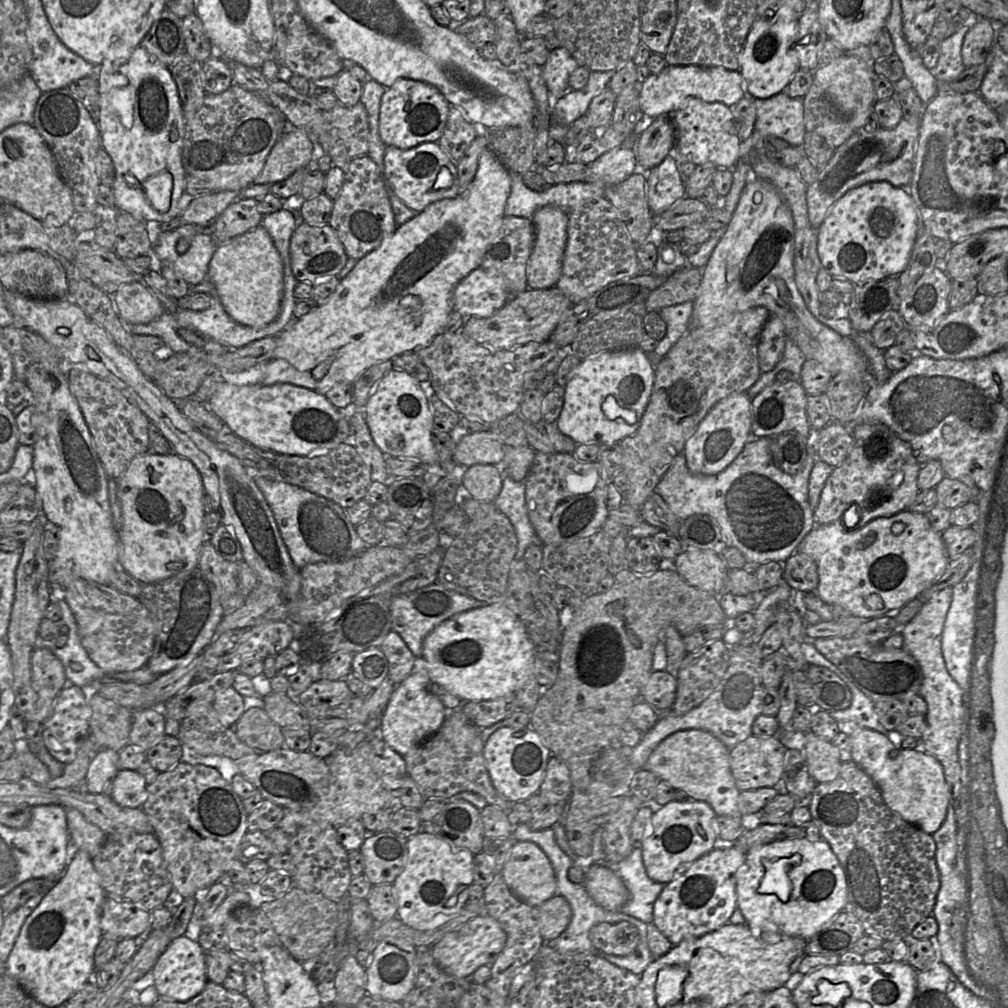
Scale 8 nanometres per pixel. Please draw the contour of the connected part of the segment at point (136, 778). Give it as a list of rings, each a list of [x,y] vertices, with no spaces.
[[[120,769],[111,781],[111,797],[119,806],[140,808],[147,800],[148,784],[138,771]]]

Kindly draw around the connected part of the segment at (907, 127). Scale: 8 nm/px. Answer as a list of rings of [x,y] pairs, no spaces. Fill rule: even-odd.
[[[903,118],[892,129],[879,128],[873,133],[856,131],[835,150],[827,165],[819,170],[818,178],[807,187],[808,217],[819,228],[834,203],[848,190],[877,181],[887,181],[895,187],[908,188],[911,183],[921,120]]]

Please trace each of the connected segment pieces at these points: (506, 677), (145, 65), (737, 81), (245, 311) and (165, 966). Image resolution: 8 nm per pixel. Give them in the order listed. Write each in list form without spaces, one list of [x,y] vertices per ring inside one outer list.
[[[502,603],[486,604],[485,606],[470,609],[461,612],[436,626],[423,641],[422,657],[416,657],[412,672],[419,669],[427,669],[432,683],[442,686],[451,694],[459,697],[463,701],[483,701],[494,700],[496,698],[508,696],[516,693],[516,691],[525,683],[525,681],[533,675],[534,666],[534,644],[528,634],[527,628],[521,621],[519,616],[515,614],[509,607]]]
[[[139,46],[123,64],[105,62],[97,70],[99,86],[99,112],[101,146],[111,157],[116,178],[112,186],[115,198],[114,208],[98,205],[94,212],[77,213],[72,227],[77,234],[94,230],[106,218],[114,218],[118,211],[126,211],[136,218],[147,221],[166,222],[180,216],[178,202],[185,191],[186,172],[182,164],[185,122],[177,85],[170,69],[155,56]]]
[[[698,65],[668,66],[659,73],[650,74],[639,85],[640,107],[648,118],[669,116],[686,106],[691,98],[707,103],[721,102],[729,107],[735,106],[740,99],[748,96],[744,79],[739,71],[730,71],[723,67],[704,67]]]
[[[259,225],[217,246],[207,279],[215,286],[227,314],[237,323],[263,328],[278,316],[283,294],[283,262],[267,230]]]
[[[186,936],[175,938],[157,959],[152,968],[152,974],[154,986],[160,997],[186,1002],[201,993],[208,982],[205,951],[191,938]]]

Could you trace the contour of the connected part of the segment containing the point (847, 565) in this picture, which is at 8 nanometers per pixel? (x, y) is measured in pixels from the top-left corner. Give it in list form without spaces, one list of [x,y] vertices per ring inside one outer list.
[[[903,510],[890,517],[878,517],[855,531],[845,530],[842,517],[835,522],[817,525],[805,536],[797,552],[809,555],[816,562],[819,584],[815,593],[822,601],[833,606],[846,607],[853,616],[874,618],[900,608],[917,597],[945,572],[950,557],[941,533],[935,531],[926,514]]]

